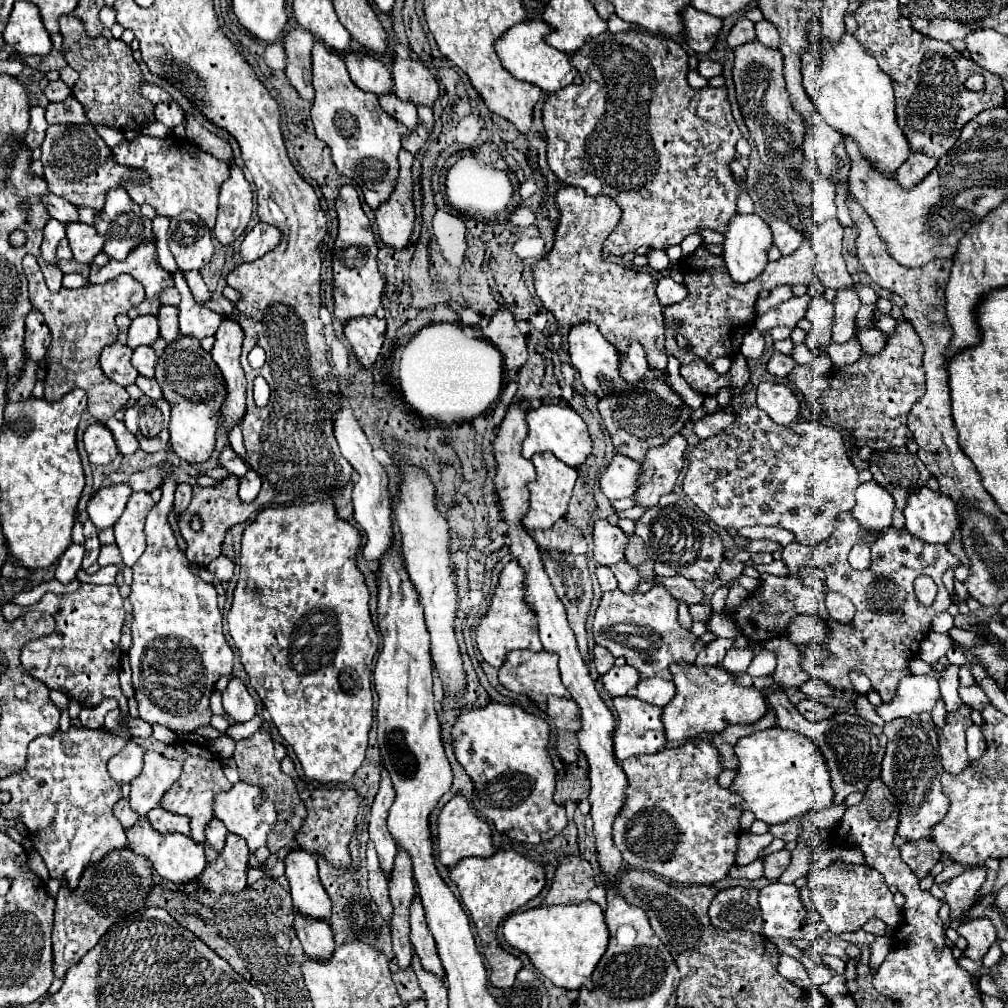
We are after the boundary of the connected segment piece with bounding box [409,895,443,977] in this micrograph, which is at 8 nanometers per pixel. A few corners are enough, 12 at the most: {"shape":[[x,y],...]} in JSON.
{"shape":[[419,895],[411,901],[411,943],[421,965],[443,977]]}

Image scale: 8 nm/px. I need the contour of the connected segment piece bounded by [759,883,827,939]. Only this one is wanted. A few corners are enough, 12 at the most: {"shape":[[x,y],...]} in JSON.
{"shape":[[795,885],[759,891],[765,937],[803,937],[825,931],[801,925],[807,915]]}

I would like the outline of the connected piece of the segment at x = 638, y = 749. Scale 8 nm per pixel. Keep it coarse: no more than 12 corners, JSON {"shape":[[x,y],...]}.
{"shape":[[615,697],[617,761],[667,747],[663,709]]}

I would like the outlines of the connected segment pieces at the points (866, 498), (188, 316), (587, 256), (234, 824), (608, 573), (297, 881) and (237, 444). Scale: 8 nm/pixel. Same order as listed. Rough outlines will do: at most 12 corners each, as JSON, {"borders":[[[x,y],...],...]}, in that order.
{"borders":[[[875,481],[857,489],[853,517],[869,535],[891,525],[895,499]],[[183,271],[173,273],[181,293],[181,335],[203,339],[215,335],[221,315],[199,307]],[[557,191],[555,247],[533,265],[559,325],[595,323],[667,375],[651,273],[603,259],[621,209]],[[243,781],[215,799],[215,817],[245,839],[251,853],[267,845],[277,823],[259,787]],[[599,565],[595,573],[601,591],[617,589],[617,579],[609,567]],[[303,849],[285,857],[285,875],[301,917],[331,919],[317,859]],[[243,419],[229,433],[229,445],[241,459],[245,459],[241,427]]]}

